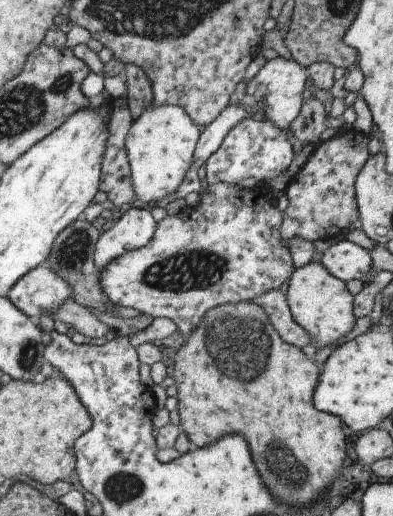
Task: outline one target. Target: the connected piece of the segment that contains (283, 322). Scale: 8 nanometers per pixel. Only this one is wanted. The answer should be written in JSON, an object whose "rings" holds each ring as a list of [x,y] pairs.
{"rings":[[[278,289],[268,291],[251,301],[261,306],[261,309],[267,314],[274,331],[279,334],[283,341],[298,348],[312,343],[309,334],[293,321],[286,297],[281,295]]]}

